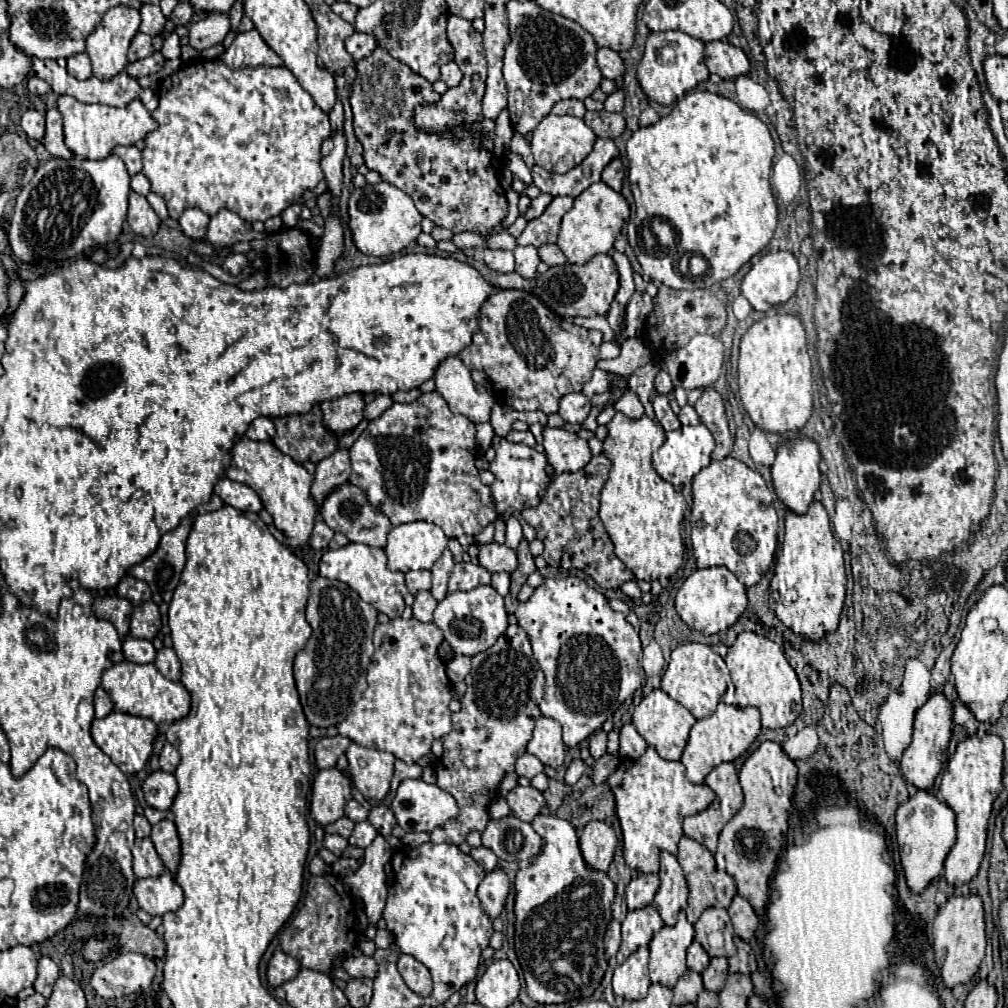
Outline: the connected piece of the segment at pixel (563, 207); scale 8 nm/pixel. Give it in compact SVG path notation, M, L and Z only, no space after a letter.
M555 197L541 217L527 223L523 233L517 237L517 243L535 247L541 247L545 243L555 243L561 219L571 207L573 207L571 197Z

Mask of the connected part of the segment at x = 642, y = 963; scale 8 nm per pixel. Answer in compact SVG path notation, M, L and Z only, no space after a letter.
M641 947L615 969L613 991L617 997L623 997L627 1001L637 1001L647 995L647 989L651 985L647 963L649 963L649 949Z

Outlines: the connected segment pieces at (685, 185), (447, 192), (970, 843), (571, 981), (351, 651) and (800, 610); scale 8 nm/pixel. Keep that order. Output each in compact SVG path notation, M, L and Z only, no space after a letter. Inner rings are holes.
M695 91L695 93L689 93L685 95L675 107L673 111L659 119L655 125L649 125L649 127L641 127L639 131L633 133L633 137L626 143L626 153L629 161L628 176L627 179L631 183L631 191L633 191L633 197L635 197L635 219L627 225L627 231L629 231L629 245L633 247L639 263L641 263L641 269L647 277L651 277L653 281L659 281L671 289L701 289L701 287L711 287L713 283L719 283L719 281L725 281L729 279L731 275L735 275L753 255L761 253L773 233L775 233L775 227L777 227L777 203L775 197L773 197L773 191L771 191L771 165L773 165L773 139L771 139L771 133L767 129L767 125L755 117L753 113L747 113L743 111L737 103L721 97L721 95L713 95L713 93L707 93L707 91ZM691 253L701 253L707 263L709 263L709 271L703 275L703 277L693 277L687 269L687 259Z
M377 47L367 59L357 61L357 77L353 81L351 107L355 117L353 127L357 139L363 145L365 165L377 171L383 177L383 181L395 183L395 187L407 191L407 195L411 195L411 199L415 201L419 213L431 219L435 225L445 227L453 233L471 231L487 239L491 229L499 227L501 221L507 217L505 189L499 185L497 175L489 169L491 155L487 151L477 151L475 141L469 135L455 133L455 139L439 139L439 135L423 135L423 131L415 131L415 127L411 127L409 117L413 107L421 103L435 103L435 99L439 99L439 93L433 91L431 83L425 77L413 73L407 65L393 59L381 47Z
M997 735L967 737L957 745L953 759L943 771L939 793L943 801L953 809L957 817L957 843L945 859L945 879L951 887L961 887L977 877L979 865L985 855L987 823L993 809L993 801L1003 789L1003 741Z
M537 815L531 825L543 837L543 847L535 855L535 861L515 875L515 951L527 983L527 995L541 1005L589 999L607 971L603 937L613 919L611 905L615 899L615 883L605 871L595 871L585 863L577 829L567 819Z
M317 577L311 581L307 621L313 629L305 649L295 657L295 683L305 717L311 725L327 729L341 723L367 689L365 671L373 655L373 629L377 609L363 601L349 585Z
M815 501L807 515L795 515L787 511L785 541L775 563L775 575L771 581L771 611L787 625L795 635L809 641L819 641L827 633L833 633L839 625L839 615L845 603L845 565L839 539L833 537L825 507Z

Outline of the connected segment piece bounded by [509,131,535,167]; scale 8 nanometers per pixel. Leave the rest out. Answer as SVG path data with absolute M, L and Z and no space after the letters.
M515 131L515 133L513 133L513 137L511 137L511 143L509 143L509 145L511 145L511 147L509 147L509 151L513 151L513 153L521 155L527 167L535 165L535 159L533 159L533 155L531 155L531 147L529 147L527 139L525 139L521 133L517 133L517 131Z

